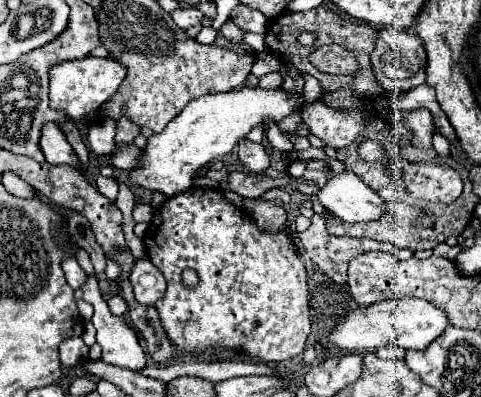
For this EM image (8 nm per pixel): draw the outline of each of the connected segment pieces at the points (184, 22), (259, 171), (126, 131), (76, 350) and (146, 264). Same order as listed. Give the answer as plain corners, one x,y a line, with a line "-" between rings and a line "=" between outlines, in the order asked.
180,8
176,12
172,12
172,20
178,24
178,28
188,30
190,26
200,24
204,18
204,14
198,8
=
240,140
238,160
244,164
248,174
252,174
252,176
264,176
264,172
270,168
270,158
268,158
264,146
248,142
248,140
=
122,116
117,122
115,141
118,145
128,145
140,134
140,127
130,122
126,116
=
72,338
64,340
60,344
60,362
62,366
76,366
78,362
88,358
88,346
84,344
82,338
=
148,258
136,260
130,280
134,286
134,296
140,304
154,306
166,292
166,280
162,272

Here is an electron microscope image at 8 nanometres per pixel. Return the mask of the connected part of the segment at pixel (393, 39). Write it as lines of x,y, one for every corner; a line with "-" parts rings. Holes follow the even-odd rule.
372,26
378,30
376,48
370,56
374,74
380,82
380,86
388,92
406,92
406,88
418,86
426,80
426,52
422,40
418,36
412,36
408,32
400,31
392,26
-
420,76
420,78
416,78

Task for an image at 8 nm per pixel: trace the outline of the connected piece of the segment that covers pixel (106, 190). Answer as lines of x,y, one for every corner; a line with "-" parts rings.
99,175
96,184
100,193
109,198
112,202
116,202
119,185
115,179

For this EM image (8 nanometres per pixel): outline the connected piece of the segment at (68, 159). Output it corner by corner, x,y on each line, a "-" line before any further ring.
50,122
50,124
46,124
46,126
42,128
42,138
40,138
40,142
42,142
42,152
44,152
48,164
52,164
52,166
62,166
62,164
66,164
66,166
70,166
70,168
82,172
82,164
80,164
76,152
74,152
72,146
66,142
66,138
64,138
64,134
62,134
62,130
58,128
56,122

